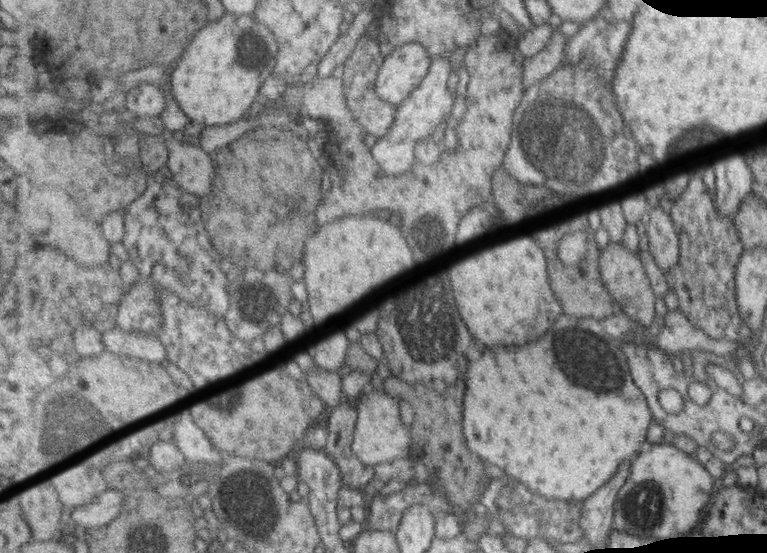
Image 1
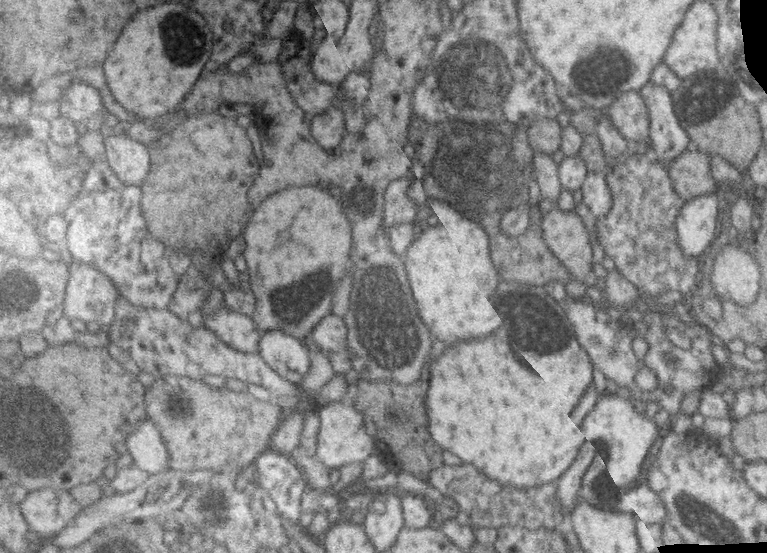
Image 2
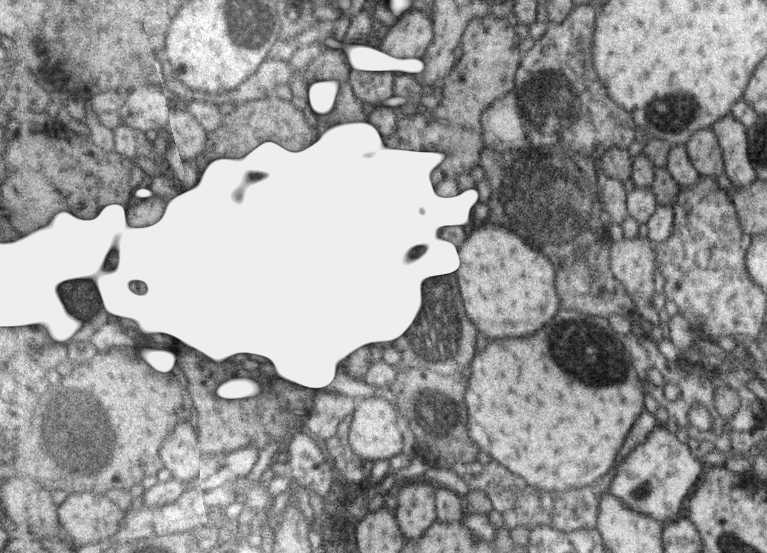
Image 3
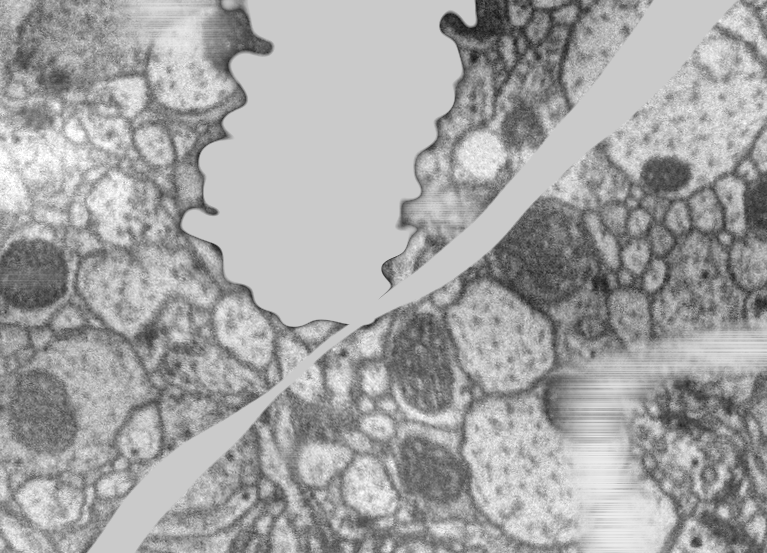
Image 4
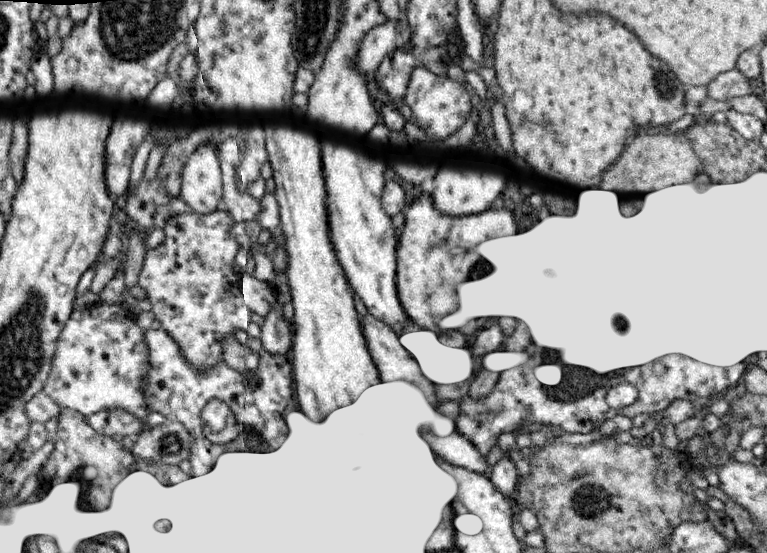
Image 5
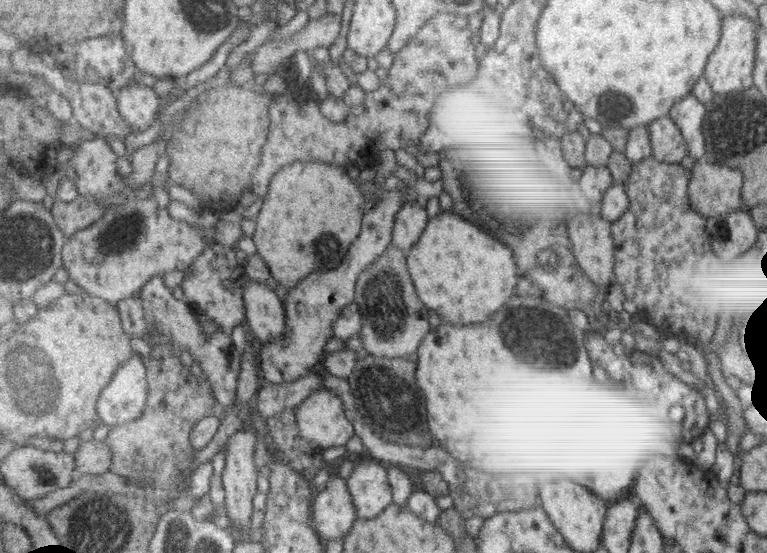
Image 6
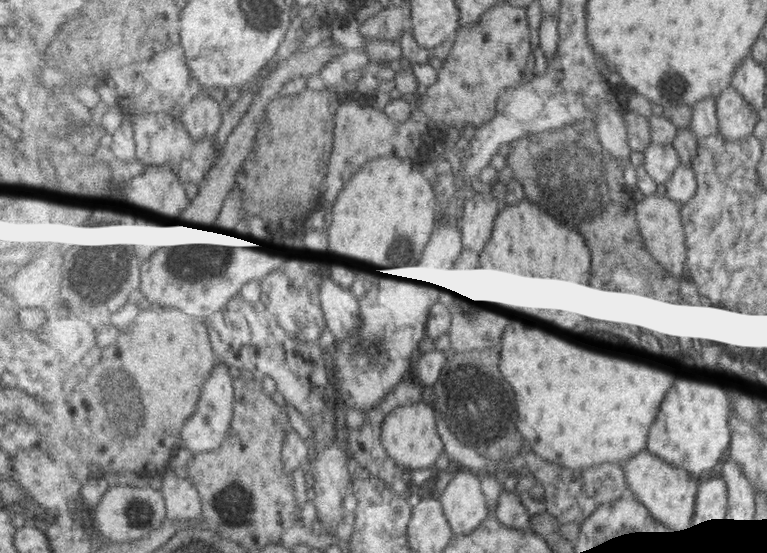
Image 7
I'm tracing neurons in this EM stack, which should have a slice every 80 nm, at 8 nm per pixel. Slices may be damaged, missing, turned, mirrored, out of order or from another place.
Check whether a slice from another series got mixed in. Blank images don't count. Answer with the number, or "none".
5

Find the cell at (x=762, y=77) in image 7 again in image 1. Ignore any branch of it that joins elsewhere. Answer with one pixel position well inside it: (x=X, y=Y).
(x=734, y=178)

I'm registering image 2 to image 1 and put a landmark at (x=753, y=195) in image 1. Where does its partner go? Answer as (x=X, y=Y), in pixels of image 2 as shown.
(x=691, y=159)

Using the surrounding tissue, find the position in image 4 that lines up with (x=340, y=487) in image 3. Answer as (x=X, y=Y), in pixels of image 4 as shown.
(x=335, y=543)

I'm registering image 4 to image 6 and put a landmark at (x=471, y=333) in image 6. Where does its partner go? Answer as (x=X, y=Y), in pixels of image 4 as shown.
(x=514, y=402)

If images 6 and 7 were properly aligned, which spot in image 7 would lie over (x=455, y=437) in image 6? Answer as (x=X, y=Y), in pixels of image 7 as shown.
(x=545, y=437)

